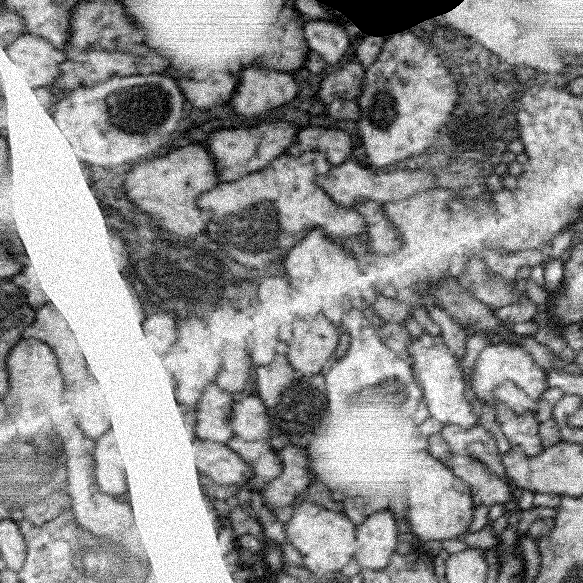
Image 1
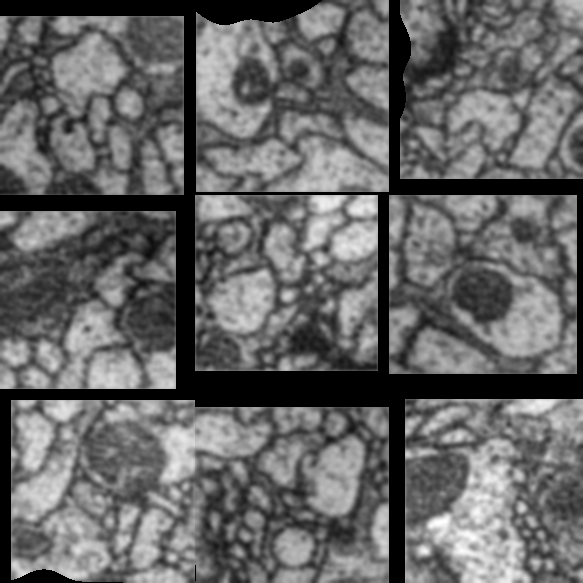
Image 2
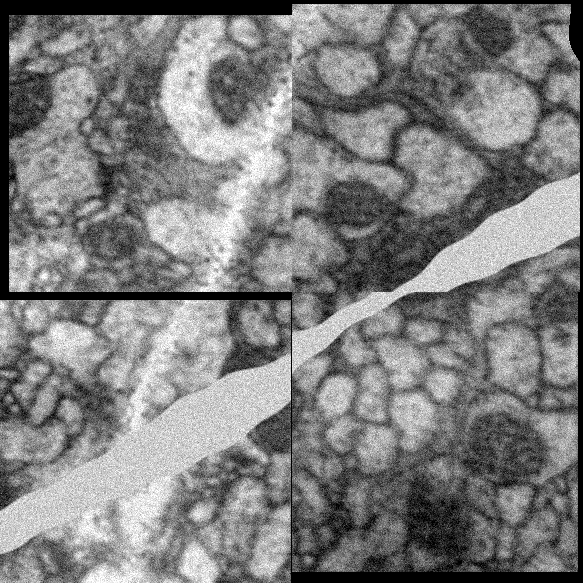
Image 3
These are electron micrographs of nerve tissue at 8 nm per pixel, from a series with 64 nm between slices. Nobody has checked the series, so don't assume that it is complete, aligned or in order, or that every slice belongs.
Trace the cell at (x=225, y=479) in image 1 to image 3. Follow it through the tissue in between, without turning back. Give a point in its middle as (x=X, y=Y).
(x=377, y=446)

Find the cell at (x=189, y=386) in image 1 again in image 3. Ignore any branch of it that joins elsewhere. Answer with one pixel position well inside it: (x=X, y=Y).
(x=406, y=363)

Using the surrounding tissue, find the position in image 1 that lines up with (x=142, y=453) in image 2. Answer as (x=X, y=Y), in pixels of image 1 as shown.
(x=1, y=456)

